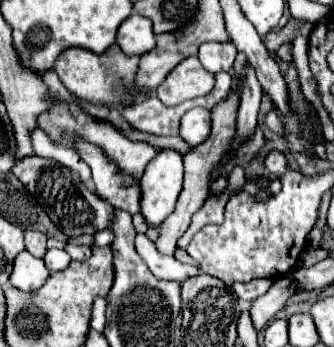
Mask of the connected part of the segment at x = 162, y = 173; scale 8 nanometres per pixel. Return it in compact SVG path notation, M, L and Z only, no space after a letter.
M161 149L141 177L141 215L151 227L159 227L173 213L181 185L183 157L173 149Z

